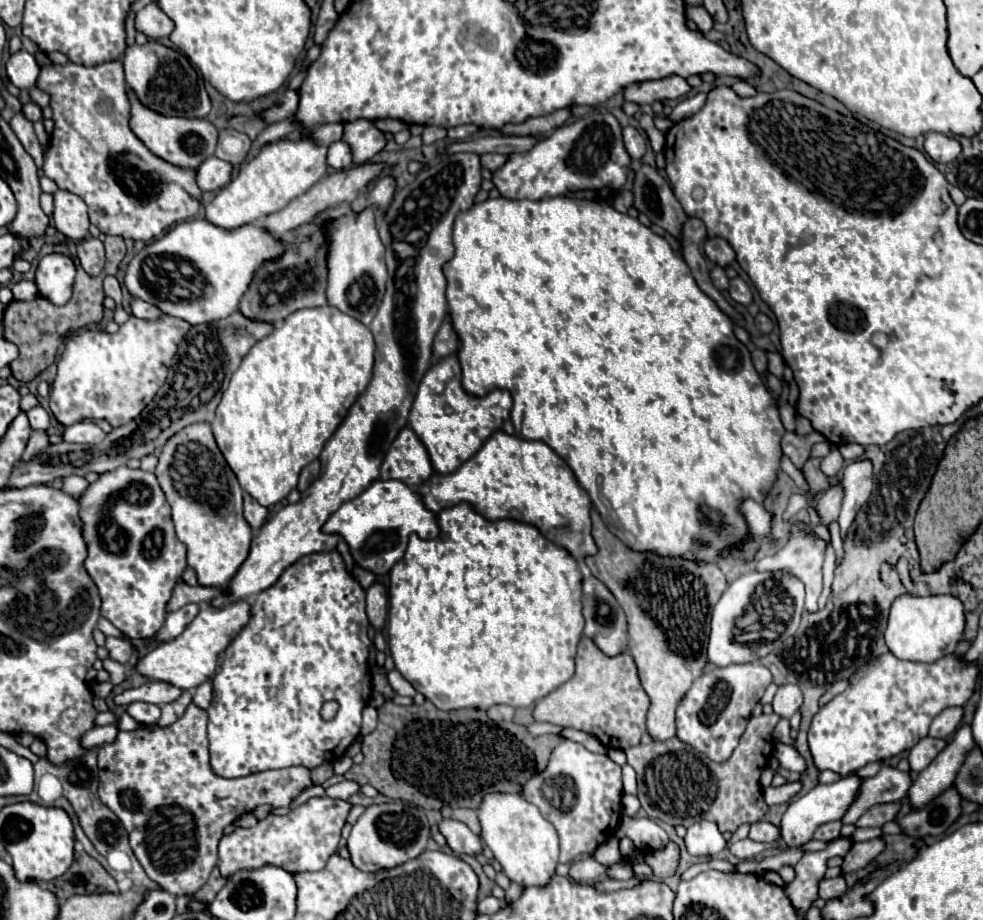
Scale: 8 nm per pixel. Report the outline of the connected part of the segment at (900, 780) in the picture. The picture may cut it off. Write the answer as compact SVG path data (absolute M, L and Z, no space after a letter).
M883 766L877 772L877 776L863 780L855 802L851 804L847 814L841 818L841 822L843 824L855 824L857 818L861 814L865 814L865 810L869 810L871 806L883 804L883 802L903 800L909 786L911 786L911 774L909 772L901 772L897 768Z

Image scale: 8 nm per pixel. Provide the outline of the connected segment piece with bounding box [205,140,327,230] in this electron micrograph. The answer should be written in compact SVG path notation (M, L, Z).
M279 140L261 148L259 156L241 166L235 180L219 190L219 194L205 206L205 218L225 230L235 230L245 224L255 224L259 218L279 212L293 198L305 194L313 182L319 182L327 174L325 164L327 148L313 144L311 140Z

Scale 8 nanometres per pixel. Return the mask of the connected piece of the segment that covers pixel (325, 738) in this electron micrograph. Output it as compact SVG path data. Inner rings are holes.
M337 550L317 552L317 554L303 556L295 564L291 564L273 586L259 592L259 596L255 598L255 602L251 606L247 626L231 640L231 644L223 652L221 666L213 676L213 700L211 700L211 706L207 708L207 714L209 714L207 734L209 734L211 766L213 766L215 774L225 776L225 778L237 778L237 776L247 776L253 772L289 768L289 766L305 766L305 768L313 770L315 766L319 766L323 762L335 762L339 756L343 756L347 752L347 748L355 742L355 738L359 736L361 712L367 706L369 696L371 696L371 674L369 674L369 666L367 666L369 646L371 646L371 640L369 640L369 620L365 614L365 590L345 570L345 562L343 562L341 554ZM327 700L339 702L339 712L335 714L333 720L321 718L321 706Z

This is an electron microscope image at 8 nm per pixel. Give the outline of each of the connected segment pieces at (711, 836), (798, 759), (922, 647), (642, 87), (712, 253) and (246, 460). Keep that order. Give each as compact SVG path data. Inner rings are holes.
M701 820L689 826L685 834L685 844L687 844L687 850L695 856L715 856L727 846L717 826L709 820Z
M777 742L777 744L775 744L775 750L773 750L773 756L781 762L783 768L787 768L787 770L791 770L791 772L801 774L801 772L805 770L805 760L803 760L803 756L801 756L793 746L789 746L789 744Z
M901 596L893 602L889 624L885 630L885 642L891 654L901 660L913 662L935 662L943 656L953 654L955 646L963 640L965 614L963 604L955 596Z
M669 76L661 80L647 80L637 82L625 88L625 100L637 102L637 104L653 104L653 102L665 102L665 100L677 100L691 92L691 86L681 76Z
M707 238L705 240L705 254L719 266L727 266L735 260L735 250L725 238Z
M323 306L323 308L307 308L307 310L297 310L293 312L289 318L285 318L281 322L281 326L273 328L273 332L269 336L265 336L263 340L259 340L249 354L243 358L241 366L237 368L237 372L233 374L229 388L225 390L217 410L215 410L215 420L211 422L213 426L213 434L217 440L219 450L223 452L227 464L231 466L231 470L235 472L241 488L245 492L249 492L259 504L263 506L271 506L281 502L283 498L287 498L287 494L297 486L297 478L303 466L307 466L309 462L317 460L325 442L331 438L331 434L337 430L337 426L343 422L343 418L347 416L347 410L353 406L353 402L357 400L357 396L367 388L369 380L371 380L371 372L373 372L373 362L375 362L375 342L373 342L373 334L367 326L363 326L359 320L351 318L349 314L333 308L333 306Z

